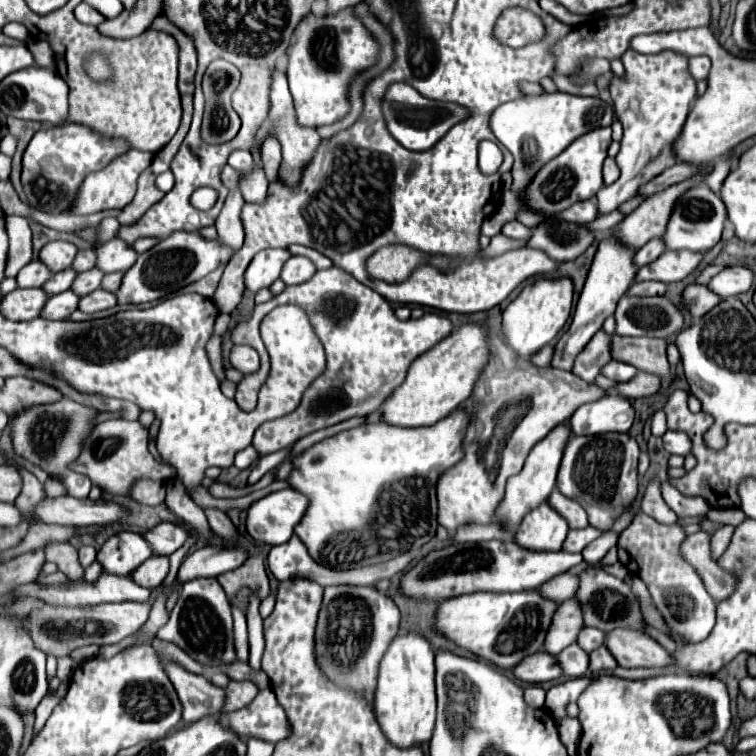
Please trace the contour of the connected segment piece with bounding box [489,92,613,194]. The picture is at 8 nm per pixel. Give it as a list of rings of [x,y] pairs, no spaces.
[[[543,92],[539,96],[523,96],[519,100],[511,100],[507,104],[497,106],[489,116],[489,128],[495,138],[515,156],[513,164],[513,186],[515,194],[521,194],[529,180],[537,174],[541,164],[555,158],[563,152],[573,140],[579,136],[601,128],[611,126],[613,122],[613,106],[603,102],[601,98],[591,96],[573,96],[565,92]]]

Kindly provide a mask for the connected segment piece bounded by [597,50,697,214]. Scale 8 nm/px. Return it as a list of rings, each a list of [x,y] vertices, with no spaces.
[[[627,50],[621,60],[625,74],[621,78],[613,76],[609,86],[615,114],[623,124],[621,150],[615,158],[621,168],[621,176],[617,182],[603,186],[601,192],[597,192],[597,206],[601,214],[613,212],[619,204],[633,198],[641,184],[647,184],[651,178],[675,164],[673,142],[685,124],[693,98],[697,96],[697,82],[689,74],[689,60],[679,52],[663,50],[659,54],[643,56]]]

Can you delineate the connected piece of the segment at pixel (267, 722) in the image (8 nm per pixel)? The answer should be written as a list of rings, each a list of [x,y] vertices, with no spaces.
[[[269,688],[261,690],[245,708],[219,714],[217,720],[227,730],[235,732],[235,736],[239,736],[241,740],[261,738],[265,742],[277,744],[279,740],[285,740],[291,732],[285,710]]]

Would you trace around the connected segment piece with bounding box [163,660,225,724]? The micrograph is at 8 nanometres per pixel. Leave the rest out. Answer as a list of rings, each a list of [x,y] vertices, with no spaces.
[[[165,662],[169,680],[173,682],[183,704],[183,722],[191,724],[205,716],[215,716],[225,706],[225,690],[211,684],[205,676],[191,674],[173,662]]]

